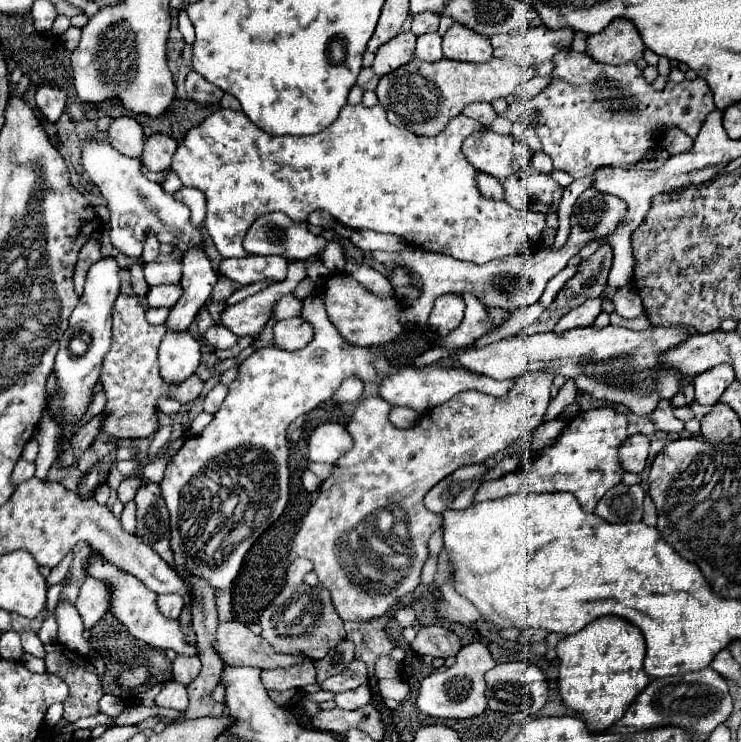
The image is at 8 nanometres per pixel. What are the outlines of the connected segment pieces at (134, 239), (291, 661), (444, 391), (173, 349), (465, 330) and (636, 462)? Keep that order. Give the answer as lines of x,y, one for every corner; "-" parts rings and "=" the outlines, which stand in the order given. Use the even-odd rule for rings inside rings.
95,137
81,143
81,163
89,179
101,189
101,195
107,199
111,211
109,233
111,243
129,257
141,257
145,235
151,231
159,237
159,243
177,243
183,251
193,243
203,245
201,233
195,227
189,227
189,207
175,201
173,195
163,193
159,183
149,181
141,173
141,159
127,157
113,149
109,141
101,143
=
223,621
217,627
217,653
225,665
251,665
259,669
277,669
299,665
305,655
275,653
263,637
255,635
241,621
=
403,367
399,373
389,375
381,381
379,395
395,407
409,407
415,413
423,415
423,413
445,403
447,399
451,399
453,395
457,395
461,391
475,389
475,391
481,391
481,393
489,393
493,397
501,397
511,389
511,385
513,385
513,381
495,381
495,379
487,379
485,375
469,375
467,371
431,369
431,367
=
167,327
167,333
159,345
159,365
165,381
179,383
181,379
193,375
199,367
199,357
199,343
189,331
173,331
=
465,295
465,317
461,321
463,327
457,327
453,333
445,335
441,339
441,349
459,349
465,345
475,343
479,337
487,335
493,329
493,321
489,319
489,313
485,309
485,305
479,299
473,299
471,295
=
637,433
625,439
619,447
619,461
621,467
629,473
641,473
645,469
645,461
649,455
649,437

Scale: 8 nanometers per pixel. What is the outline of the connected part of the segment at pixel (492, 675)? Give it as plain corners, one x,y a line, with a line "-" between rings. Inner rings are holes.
527,661
499,663
485,675
485,681
487,681
487,703
491,711
535,715
547,703
545,675
533,663
527,663

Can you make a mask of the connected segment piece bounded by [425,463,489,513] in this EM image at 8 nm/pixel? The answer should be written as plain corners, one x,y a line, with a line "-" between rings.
483,463
465,465
441,479
425,495
425,507
433,513
443,513
447,509
467,509
473,503
473,497
479,485
485,481
489,467

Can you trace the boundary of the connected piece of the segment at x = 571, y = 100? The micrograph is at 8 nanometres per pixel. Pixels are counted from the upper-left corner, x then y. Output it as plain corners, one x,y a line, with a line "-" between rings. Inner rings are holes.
573,49
559,51
553,57
553,63
553,81
535,99
525,103
525,117
535,125
543,151
553,159
553,167
569,173
573,179
587,177
603,165
633,169
641,159
645,159
649,149
657,147
659,135
667,125
679,127
691,139
695,139
705,123
705,117
717,109
713,103
713,93
701,77
693,81
685,79
681,83
667,81
667,85
661,91
657,91
651,83
645,81
641,69
637,69
635,63
605,65

